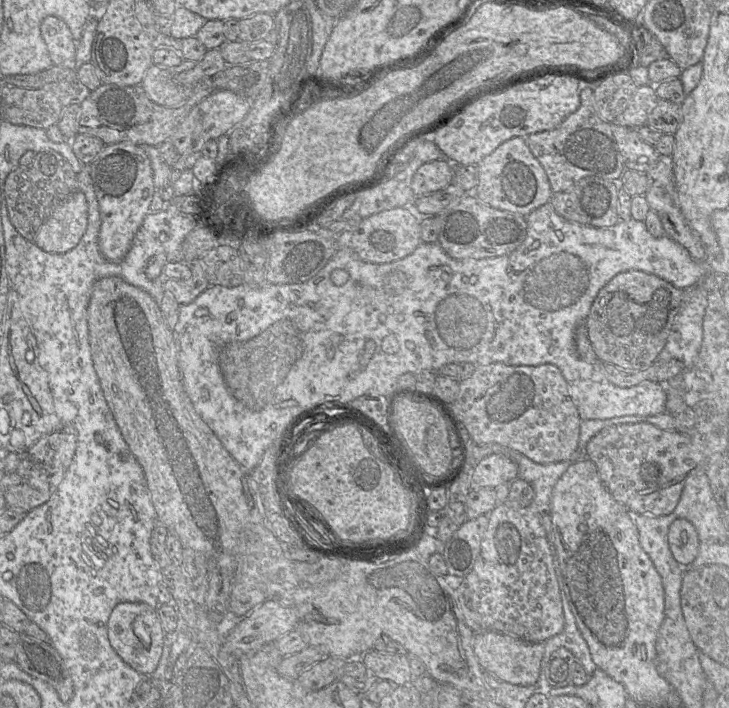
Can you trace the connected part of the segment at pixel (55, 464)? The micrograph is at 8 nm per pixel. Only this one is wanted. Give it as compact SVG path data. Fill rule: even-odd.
M60 430L41 437L23 452L2 453L1 488L6 507L29 512L47 502L68 470L76 446L75 433L71 430Z

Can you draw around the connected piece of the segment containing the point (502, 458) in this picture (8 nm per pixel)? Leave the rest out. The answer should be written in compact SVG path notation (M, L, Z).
M492 454L480 460L474 467L470 490L496 488L502 483L511 483L518 478L514 461L502 454Z

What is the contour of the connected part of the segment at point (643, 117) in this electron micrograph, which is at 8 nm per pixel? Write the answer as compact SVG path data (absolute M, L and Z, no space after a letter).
M650 83L649 85L639 86L628 107L613 123L630 128L639 128L646 125L649 113L658 101L655 85Z

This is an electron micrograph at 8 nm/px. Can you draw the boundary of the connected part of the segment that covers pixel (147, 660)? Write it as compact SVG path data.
M119 603L110 614L107 631L111 647L127 665L143 675L151 675L156 670L166 635L156 608L146 603Z

